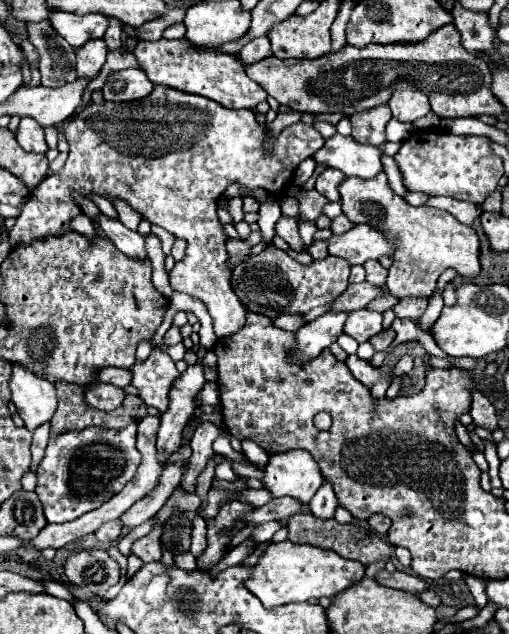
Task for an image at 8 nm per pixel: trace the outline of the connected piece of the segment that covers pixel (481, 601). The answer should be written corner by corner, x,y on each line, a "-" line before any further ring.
464,574
464,582
468,586
468,590
472,592
474,600
476,600
476,608
480,610
488,604
488,596
486,596
486,582
482,578
476,578
476,576
470,576
470,574

